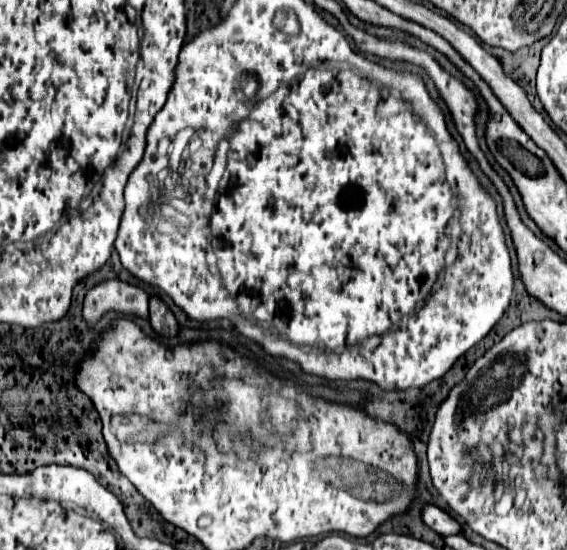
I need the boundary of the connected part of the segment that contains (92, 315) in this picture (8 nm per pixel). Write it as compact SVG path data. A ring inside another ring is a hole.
M109 279L87 291L83 303L83 319L93 329L109 311L149 319L147 293L119 279Z

